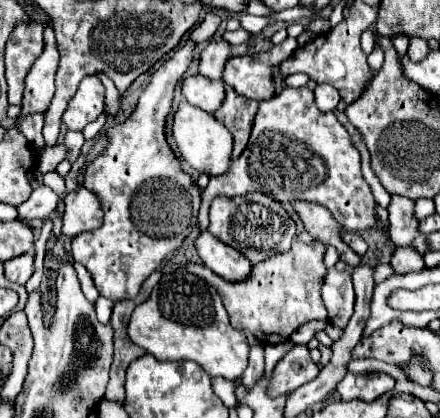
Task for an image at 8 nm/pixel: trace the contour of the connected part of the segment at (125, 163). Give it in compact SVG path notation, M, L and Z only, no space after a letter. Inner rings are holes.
M187 40L187 44L181 46L173 54L173 58L169 58L153 74L151 84L143 90L135 112L123 124L115 124L107 130L109 136L107 150L99 158L95 158L85 172L85 188L91 188L91 192L99 196L99 202L103 204L105 212L105 222L103 228L97 228L97 232L83 232L83 236L75 236L71 252L73 260L81 262L91 272L99 294L113 302L135 298L139 294L141 284L149 278L149 274L157 270L163 264L163 260L171 256L197 226L203 188L199 188L191 180L191 176L181 168L181 162L177 160L177 156L173 154L173 150L165 140L165 120L171 112L173 90L181 80L183 72L187 70L187 66L191 64L193 44L195 44L193 40Z

